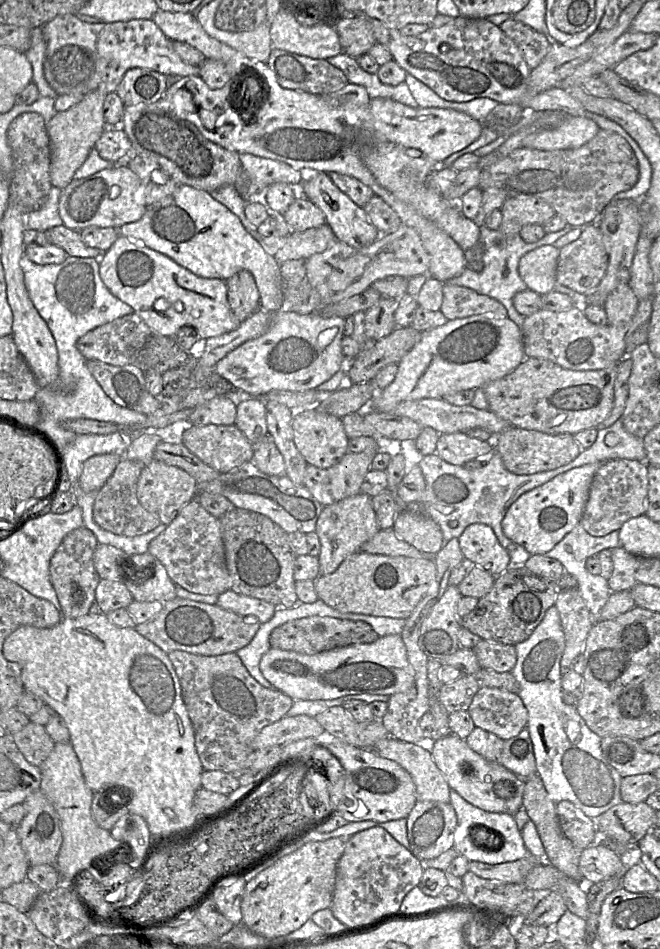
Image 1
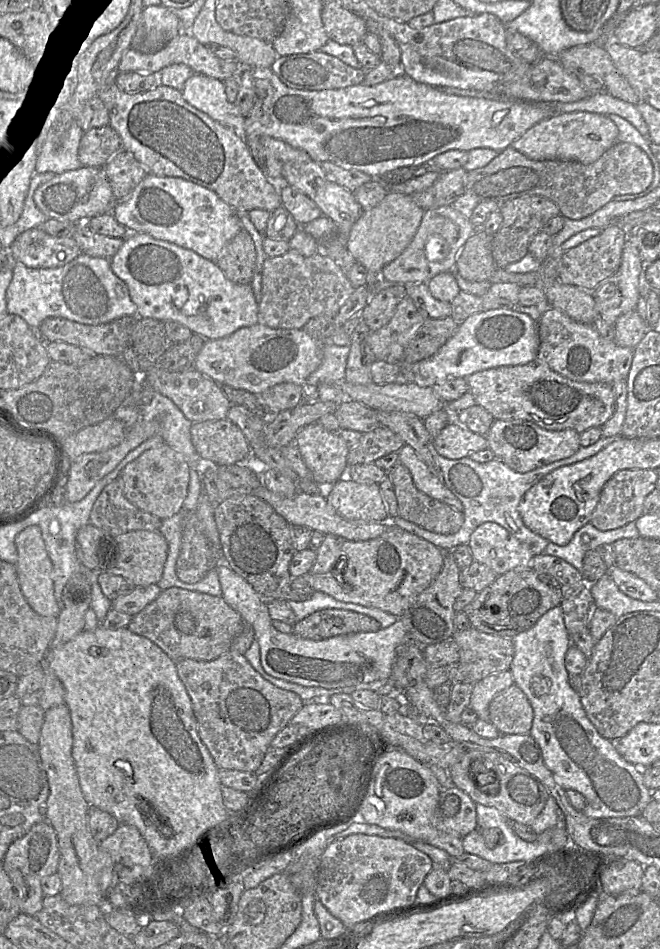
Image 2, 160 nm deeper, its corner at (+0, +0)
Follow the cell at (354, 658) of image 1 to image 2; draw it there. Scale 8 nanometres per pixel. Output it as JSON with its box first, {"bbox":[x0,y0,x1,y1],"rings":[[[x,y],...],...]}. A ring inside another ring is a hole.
{"bbox":[216,565,406,693],"rings":[[[229,565],[216,567],[223,599],[237,611],[246,625],[249,626],[260,646],[260,660],[264,671],[281,680],[298,684],[304,687],[321,687],[337,693],[352,693],[360,689],[361,685],[374,681],[389,680],[392,667],[398,653],[398,648],[406,643],[406,629],[402,620],[387,628],[381,628],[376,632],[360,632],[334,636],[323,640],[310,640],[301,638],[291,633],[282,633],[272,625],[272,619],[268,612],[267,601],[260,597],[254,588],[242,577],[239,577],[229,569]]]}

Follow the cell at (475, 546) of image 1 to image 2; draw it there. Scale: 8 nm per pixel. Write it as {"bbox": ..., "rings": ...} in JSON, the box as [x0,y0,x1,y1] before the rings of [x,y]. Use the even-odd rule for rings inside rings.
{"bbox":[467,522,535,576],"rings":[[[493,522],[479,525],[467,545],[474,561],[487,566],[498,576],[511,570],[530,568],[535,556],[526,544]]]}

